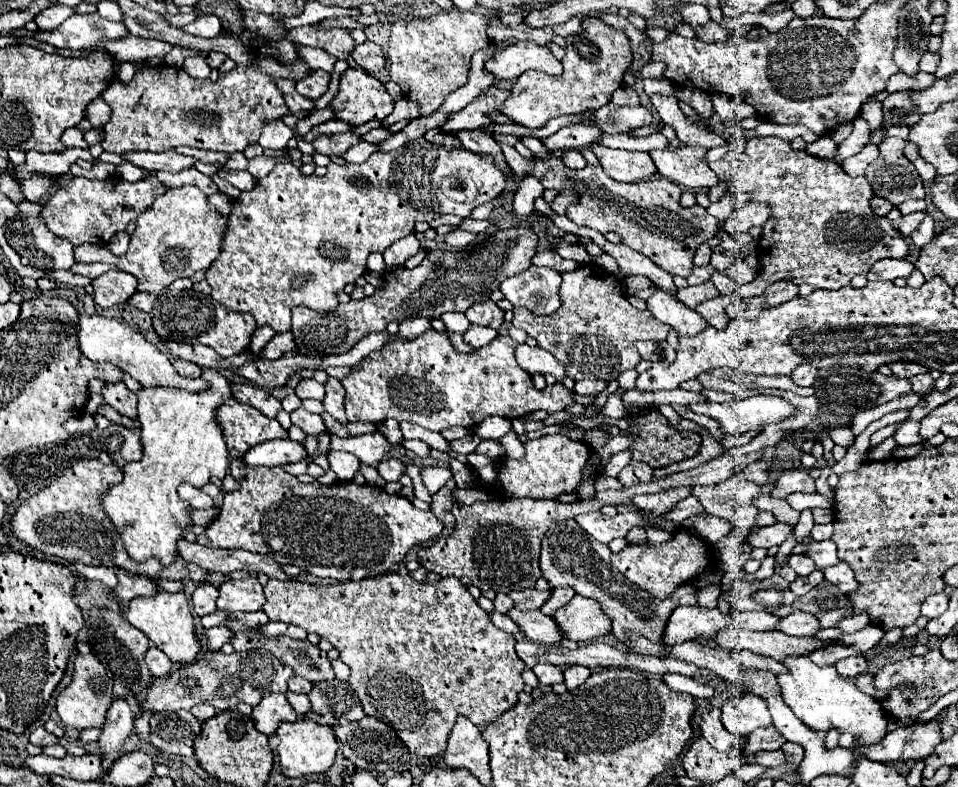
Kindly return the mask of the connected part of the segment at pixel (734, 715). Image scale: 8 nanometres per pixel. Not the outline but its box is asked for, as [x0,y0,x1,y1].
[721,692,771,738]

